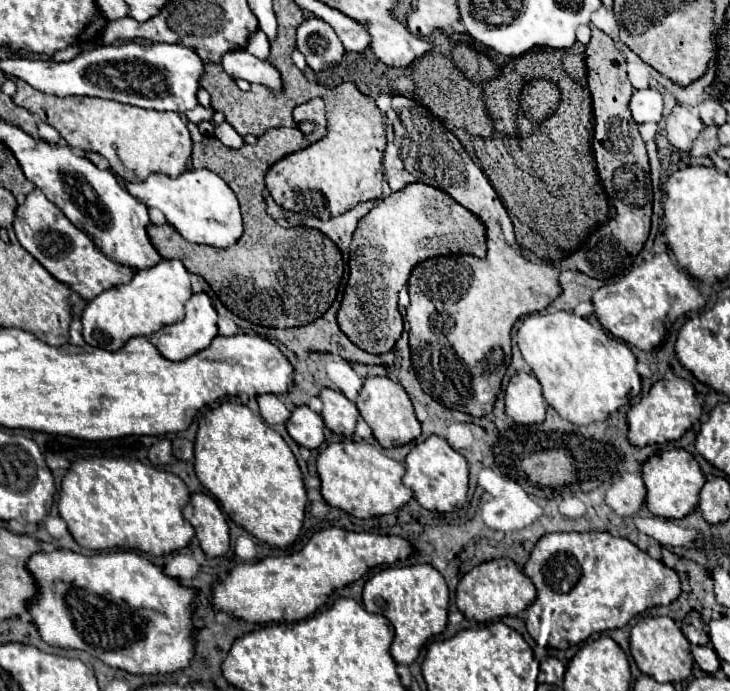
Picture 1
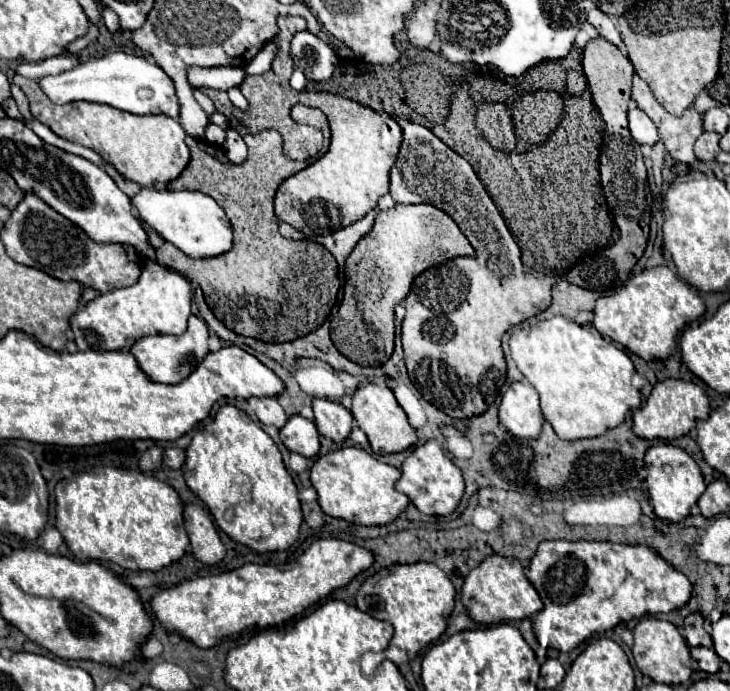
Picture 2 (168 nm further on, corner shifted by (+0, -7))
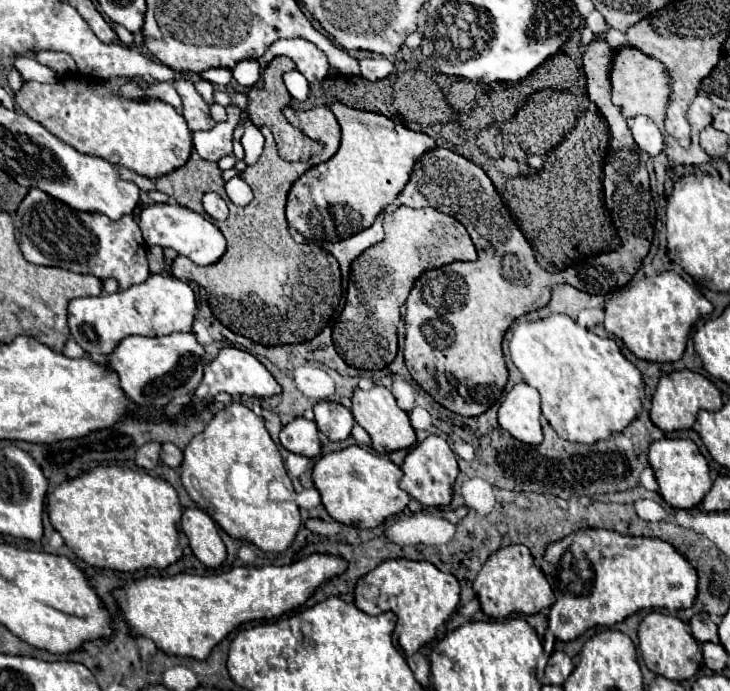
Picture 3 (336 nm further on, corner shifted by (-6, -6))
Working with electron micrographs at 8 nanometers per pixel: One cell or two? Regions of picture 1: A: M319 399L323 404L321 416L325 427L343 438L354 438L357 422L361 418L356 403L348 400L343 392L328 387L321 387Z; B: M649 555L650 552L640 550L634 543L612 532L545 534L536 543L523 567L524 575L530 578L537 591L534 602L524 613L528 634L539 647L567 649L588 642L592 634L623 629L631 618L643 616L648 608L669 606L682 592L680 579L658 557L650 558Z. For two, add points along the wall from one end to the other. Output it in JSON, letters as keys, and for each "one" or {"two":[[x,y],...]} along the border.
{"A":"one","B":"one"}

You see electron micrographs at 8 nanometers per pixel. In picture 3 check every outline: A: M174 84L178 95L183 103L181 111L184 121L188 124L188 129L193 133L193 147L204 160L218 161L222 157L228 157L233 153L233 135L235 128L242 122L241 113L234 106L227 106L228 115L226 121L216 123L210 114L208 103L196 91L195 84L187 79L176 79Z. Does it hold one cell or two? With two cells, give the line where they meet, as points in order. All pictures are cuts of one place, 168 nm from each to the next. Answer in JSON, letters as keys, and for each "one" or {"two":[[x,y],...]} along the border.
{"A":{"two":[[217,123],[209,129],[192,132]]}}

